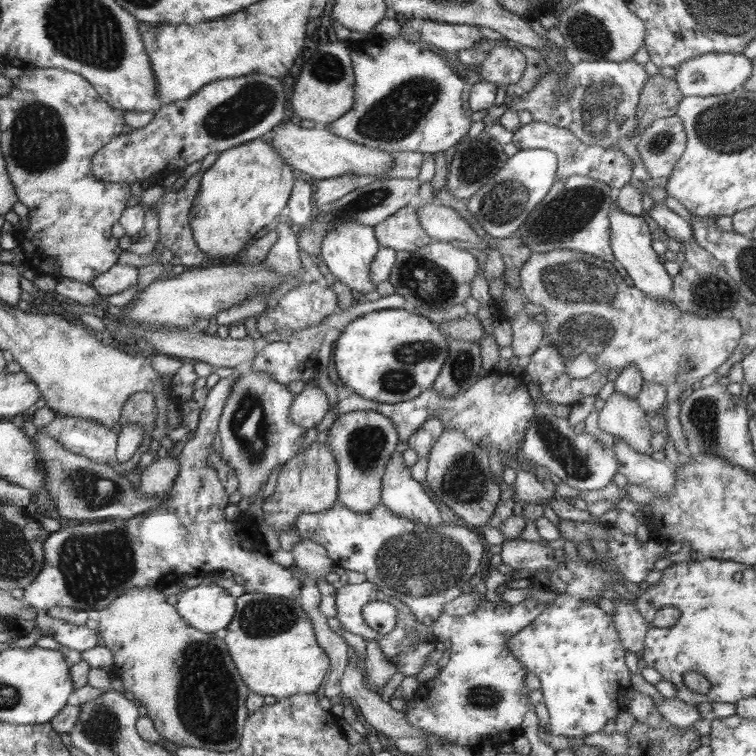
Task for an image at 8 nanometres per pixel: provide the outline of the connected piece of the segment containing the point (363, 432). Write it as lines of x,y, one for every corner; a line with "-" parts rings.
356,411
339,415
336,422
328,429
326,444
333,449
340,465
340,498
338,501
347,505
354,512
370,512
382,502
381,492
384,486
384,472
396,450
398,434
396,425
390,417
376,411

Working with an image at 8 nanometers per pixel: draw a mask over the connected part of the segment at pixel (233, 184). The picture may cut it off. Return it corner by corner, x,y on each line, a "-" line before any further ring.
261,137
249,143
230,148
222,152
213,166
204,171
201,179
201,189
197,199
193,203
192,225
193,236
196,238
198,247
209,258
220,258
220,256
234,256
238,250
246,246
246,242
266,224
274,222
276,216
284,210
286,202
292,195
294,171
278,154
272,144

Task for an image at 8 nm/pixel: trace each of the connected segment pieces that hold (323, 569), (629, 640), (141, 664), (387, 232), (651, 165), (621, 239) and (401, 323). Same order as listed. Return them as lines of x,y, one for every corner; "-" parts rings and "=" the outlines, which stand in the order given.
300,538
292,550
294,566
302,568
310,574
312,580
320,580
335,566
334,561
328,557
328,551
321,544
313,540
=
616,602
613,621
617,624
617,630
625,648
637,656
642,655
651,624
641,616
638,608
624,602
=
132,588
129,592
121,595
118,599
114,599
112,603
104,611
100,611
100,628
96,629
99,636
102,636
103,645
108,647
114,657
114,668
118,668
118,676
120,676
123,686
126,691
132,692
134,698
139,700
140,704
145,706
148,711
148,716
152,719
156,730
162,739
170,741
176,745
188,746
194,748
205,748
211,751
232,752
241,744
241,737
244,735
244,726
248,722
249,709
244,706
246,696
249,696
250,691
248,685
242,680
241,674
238,673
232,658
230,657
228,645
225,643
226,631
216,633
206,633
198,631
189,625
177,612
176,606
168,604
166,596
162,592
162,588
=
409,204
373,228
381,246
396,252
415,252
432,242
432,237
422,228
418,207
=
675,115
650,124
634,143
640,160
650,173
649,185
666,187
688,147
688,134
681,119
=
615,202
613,212
611,212
611,228
613,256
616,258
616,262
619,266
622,266
622,268
627,270
628,276
634,281
634,286
636,288
641,288
642,292
645,292
646,295
653,297
654,299
670,299
670,294
673,294
674,288
673,277
668,274
664,268
664,264
661,264
658,261
658,257
661,257
661,255
653,248
653,239
650,235
650,228
645,219
640,216
625,213
622,209
618,209
=
410,307
372,311
362,315
354,322
349,322
341,328
341,334
336,340
334,362
342,382
353,389
359,396
383,404
397,404
411,400
428,391
441,374
445,363
449,360
449,340
437,324
424,316
412,314

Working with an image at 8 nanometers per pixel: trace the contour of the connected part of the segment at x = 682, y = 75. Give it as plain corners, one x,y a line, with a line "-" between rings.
708,53
676,66
674,80
685,96
718,96
739,92
753,74
753,59
742,53

